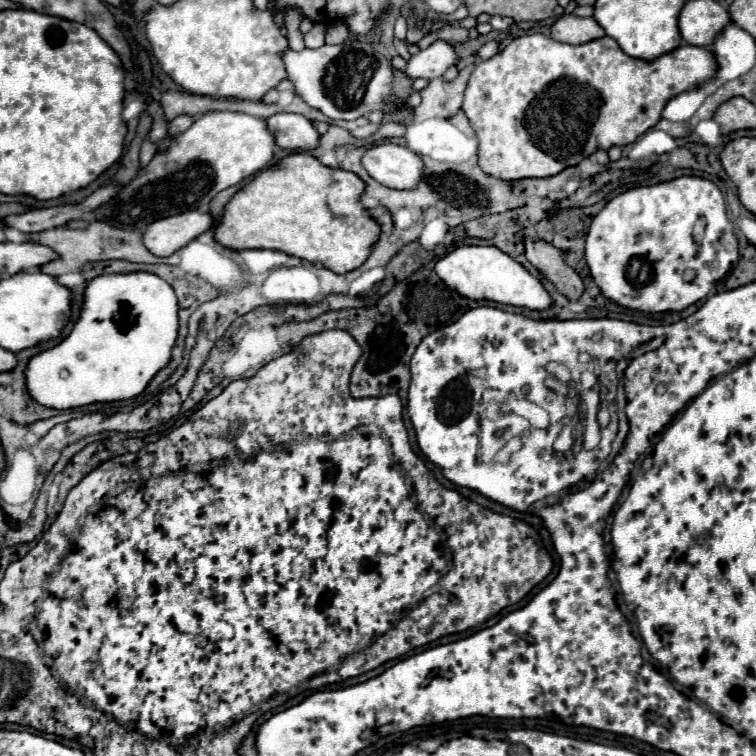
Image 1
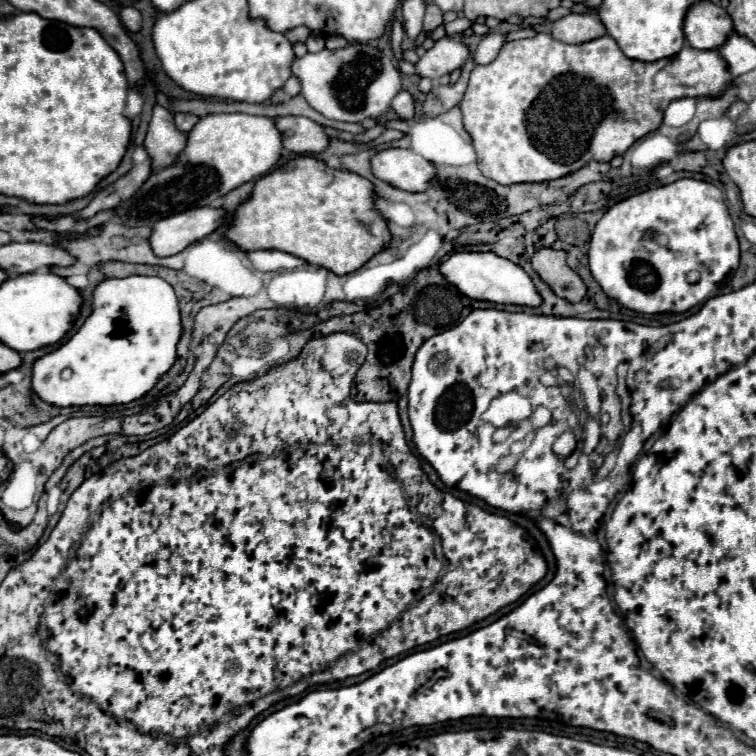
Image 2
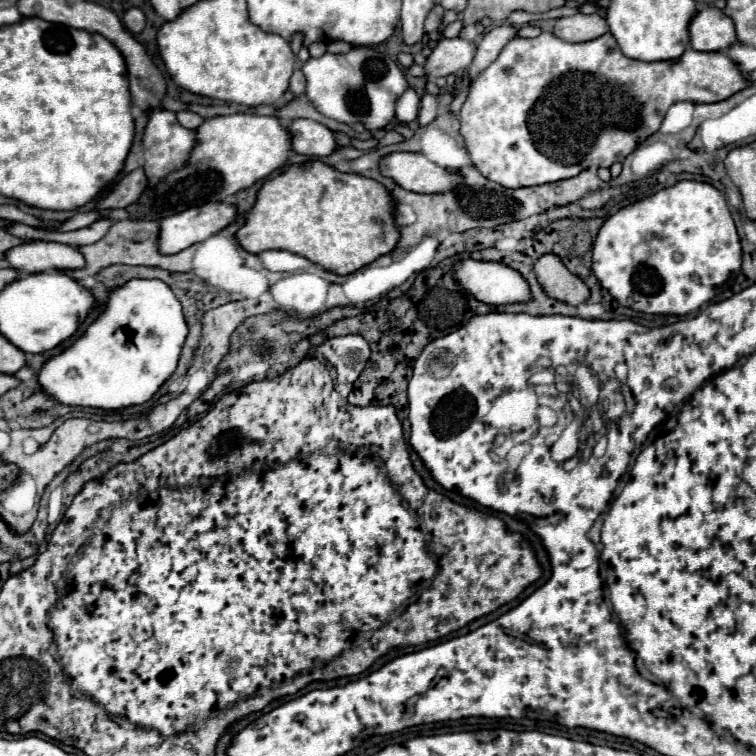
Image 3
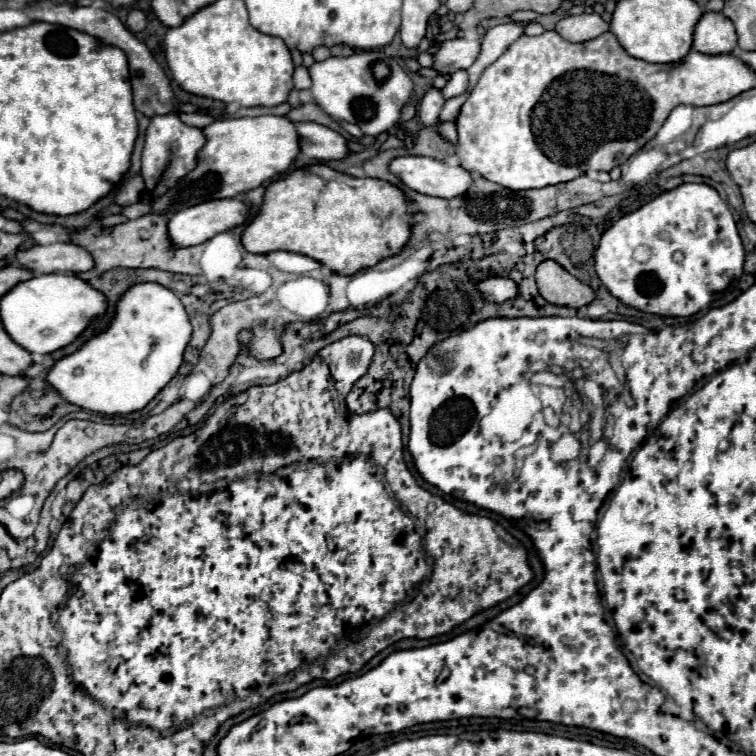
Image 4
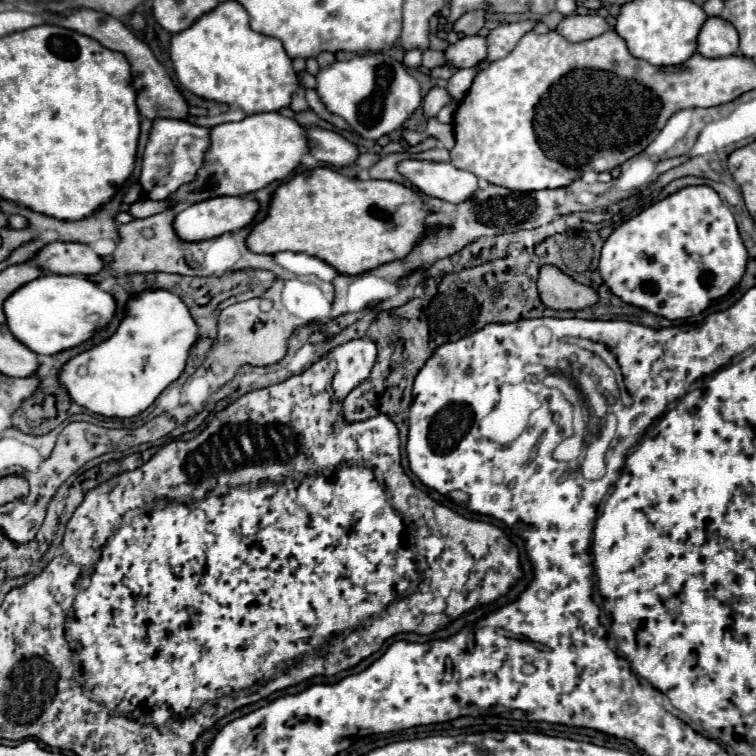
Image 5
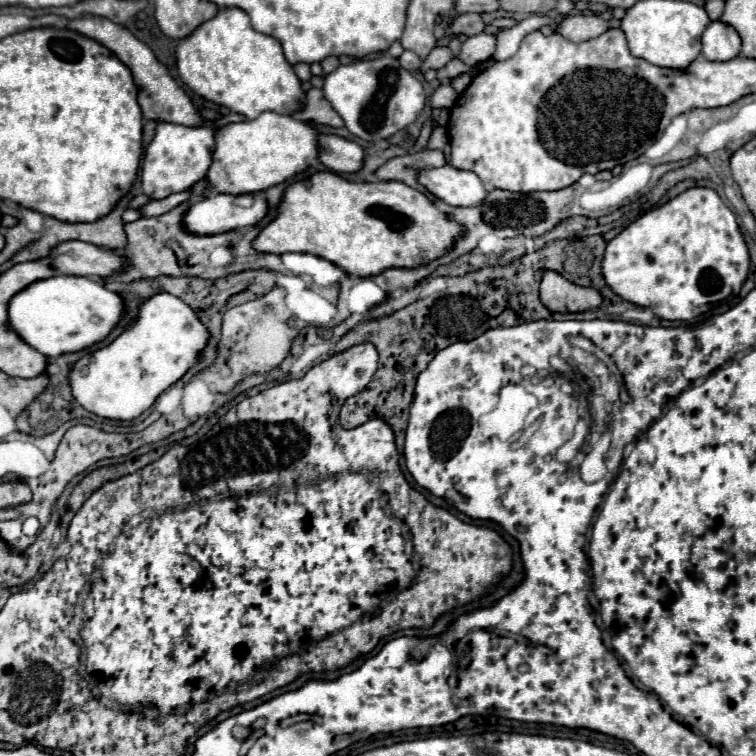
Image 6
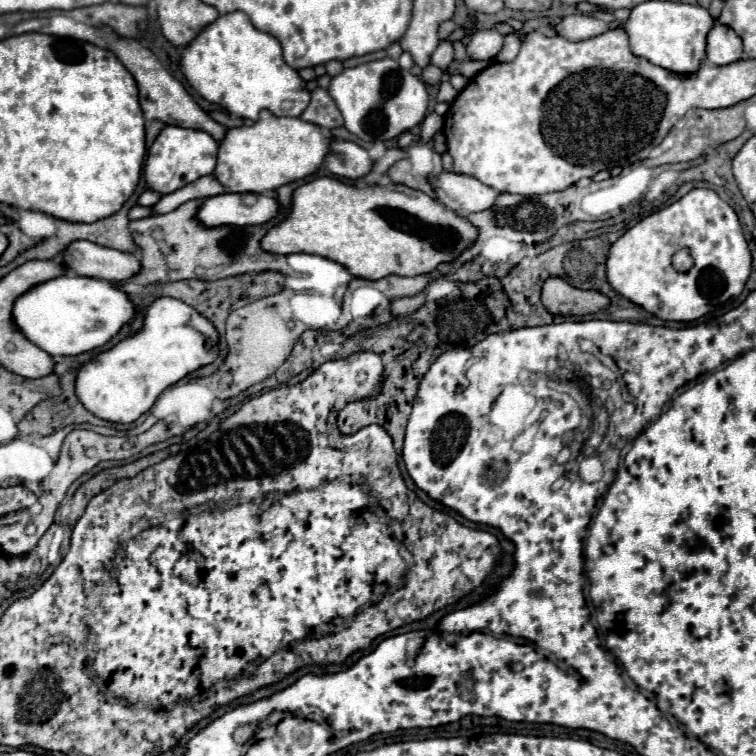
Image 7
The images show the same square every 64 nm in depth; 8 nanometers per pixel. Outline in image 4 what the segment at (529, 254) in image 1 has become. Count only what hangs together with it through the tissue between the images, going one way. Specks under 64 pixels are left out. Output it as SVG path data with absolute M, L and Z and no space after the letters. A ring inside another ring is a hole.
M544 260L538 264L536 284L542 298L558 306L580 308L594 300L594 290L574 278L568 270L560 268L554 260Z

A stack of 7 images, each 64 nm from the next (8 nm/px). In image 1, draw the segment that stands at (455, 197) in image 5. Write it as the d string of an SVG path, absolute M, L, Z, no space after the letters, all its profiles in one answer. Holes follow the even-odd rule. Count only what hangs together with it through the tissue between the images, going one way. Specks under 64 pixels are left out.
M376 144L362 154L362 164L366 172L380 184L388 188L414 188L424 174L422 160L400 144Z

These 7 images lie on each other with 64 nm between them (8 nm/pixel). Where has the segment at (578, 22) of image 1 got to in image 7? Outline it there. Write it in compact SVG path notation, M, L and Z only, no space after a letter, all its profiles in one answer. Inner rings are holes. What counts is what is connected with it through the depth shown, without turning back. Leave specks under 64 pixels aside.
M572 14L572 16L564 16L562 22L554 26L554 30L566 40L580 42L580 40L588 40L604 34L608 30L608 24L588 14Z

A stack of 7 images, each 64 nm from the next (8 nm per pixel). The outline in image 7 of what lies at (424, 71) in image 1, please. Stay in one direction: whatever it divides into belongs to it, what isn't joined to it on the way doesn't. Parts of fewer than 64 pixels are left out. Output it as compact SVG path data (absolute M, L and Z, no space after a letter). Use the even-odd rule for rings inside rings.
M478 30L466 44L466 54L470 60L492 60L500 52L504 36L496 30Z

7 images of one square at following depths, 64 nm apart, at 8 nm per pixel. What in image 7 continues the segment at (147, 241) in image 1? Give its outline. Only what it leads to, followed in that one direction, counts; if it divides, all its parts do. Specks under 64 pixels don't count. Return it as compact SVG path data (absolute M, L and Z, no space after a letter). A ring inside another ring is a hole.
M218 194L202 200L196 220L206 228L264 224L278 212L278 202L270 194Z

